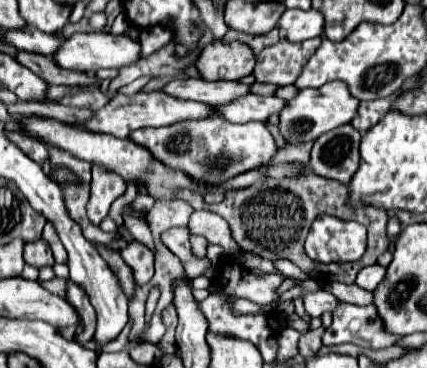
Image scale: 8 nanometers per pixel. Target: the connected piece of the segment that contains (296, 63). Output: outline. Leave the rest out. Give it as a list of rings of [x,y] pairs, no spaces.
[[[321,38],[305,40],[293,44],[289,40],[279,40],[277,44],[265,48],[257,56],[257,66],[253,68],[255,82],[259,84],[275,84],[285,86],[293,84],[303,68],[303,64],[311,58],[315,48],[319,48]]]

